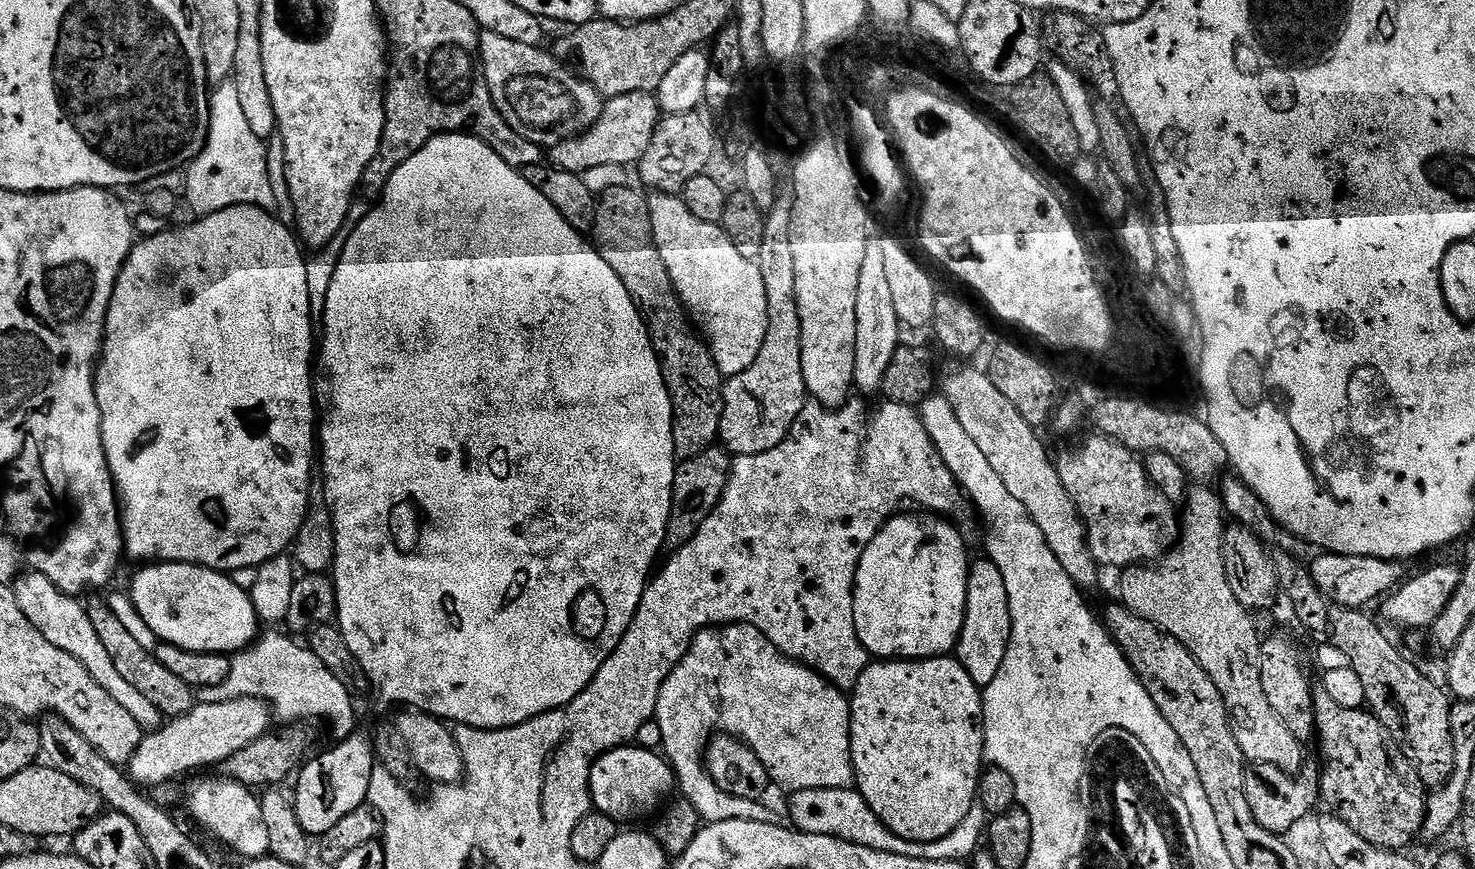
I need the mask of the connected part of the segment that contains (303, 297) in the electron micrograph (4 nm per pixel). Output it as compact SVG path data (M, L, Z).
M227 208L227 209L226 209L226 210L222 210L222 211L221 211L221 212L215 212L215 213L214 213L214 214L210 214L210 215L209 215L209 216L206 216L206 217L203 217L203 218L200 218L200 219L197 219L197 220L196 220L196 221L195 221L195 222L192 222L192 223L196 223L196 224L188 224L188 225L186 225L186 226L185 226L185 228L176 228L176 229L174 229L174 230L173 230L173 228L172 228L172 229L171 229L171 230L167 230L167 231L165 231L165 232L162 232L162 233L159 233L159 234L157 234L157 235L156 235L156 236L149 236L149 237L147 237L147 238L144 238L144 239L141 239L141 240L140 240L140 241L139 241L139 242L136 242L136 243L133 243L133 246L132 246L132 253L130 253L130 254L129 254L129 256L128 256L128 257L127 257L127 258L126 258L126 262L125 262L125 263L124 263L124 264L123 264L123 266L122 266L122 267L120 267L120 273L119 273L119 274L118 274L118 278L117 278L117 279L116 279L116 285L115 285L115 286L114 286L114 294L113 294L113 295L112 295L112 297L111 297L111 298L110 298L110 306L109 306L109 307L108 307L108 313L107 313L107 314L106 314L106 326L105 326L105 327L104 327L104 346L103 346L103 348L101 348L101 349L100 349L100 359L99 359L99 361L98 361L98 363L97 363L97 366L96 366L96 375L95 375L95 377L94 377L94 379L95 379L95 382L96 382L96 401L97 401L97 402L98 402L98 410L99 410L99 411L100 411L100 425L101 425L101 426L102 426L102 442L103 442L103 443L104 443L104 457L105 457L105 458L106 458L106 462L107 462L107 463L108 463L108 470L109 470L109 472L110 472L110 474L111 474L111 475L112 475L112 482L113 482L113 485L114 485L114 492L115 492L115 495L116 495L116 496L117 496L117 497L118 497L118 504L119 504L119 507L120 507L120 508L121 508L121 509L122 509L122 548L123 548L123 551L124 551L124 552L125 552L125 553L127 553L127 555L128 555L128 552L129 552L129 554L130 554L130 555L132 555L132 556L133 556L133 558L134 558L134 559L136 559L136 560L144 560L144 561L140 561L140 562L175 562L175 563L178 563L178 564L199 564L199 565L200 565L200 567L201 567L201 568L213 568L213 569L214 569L214 570L215 570L215 571L216 571L216 572L222 572L222 573L225 573L225 574L237 574L237 573L236 573L236 572L240 572L240 571L242 571L242 570L243 570L243 568L252 568L252 569L251 569L251 570L256 570L256 569L259 569L259 567L260 567L260 565L262 565L262 564L265 564L265 563L266 563L266 562L270 562L270 561L271 561L271 560L273 560L273 558L275 558L275 556L283 556L283 555L285 555L285 553L287 553L287 552L288 552L288 551L289 551L289 549L291 549L291 547L292 547L292 545L293 545L293 544L295 544L295 543L296 543L296 535L297 535L297 534L298 534L298 530L299 530L299 529L300 529L300 527L301 527L301 526L302 526L302 522L303 522L303 521L304 521L304 519L305 519L305 518L306 518L306 510L307 510L307 509L308 509L308 498L309 498L309 496L311 496L311 494L312 494L312 489L313 489L313 487L314 487L314 481L312 481L312 464L313 464L313 468L314 468L314 461L315 461L315 460L316 460L316 459L317 459L317 456L318 456L318 424L317 424L317 420L318 420L318 400L317 400L317 397L315 397L315 398L314 398L314 397L312 397L312 364L313 364L313 368L314 368L314 340L313 340L313 344L312 344L312 323L314 323L314 317L313 317L313 315L312 315L312 311L311 311L311 310L310 310L310 290L309 290L309 289L308 289L308 260L307 260L307 259L306 259L306 256L303 256L303 254L302 254L302 253L300 253L300 251L302 251L302 245L301 245L301 243L300 243L300 241L299 241L299 239L297 239L297 237L296 237L296 236L295 236L295 235L294 235L294 232L293 232L293 229L292 229L292 228L291 228L291 227L289 227L289 225L288 225L288 224L287 224L287 223L285 223L285 221L283 221L283 220L281 220L281 219L279 219L279 218L277 218L277 217L276 217L276 216L275 216L275 215L273 215L273 213L270 213L270 212L263 212L263 211L262 211L262 210L261 210L261 209L260 209L260 208Z

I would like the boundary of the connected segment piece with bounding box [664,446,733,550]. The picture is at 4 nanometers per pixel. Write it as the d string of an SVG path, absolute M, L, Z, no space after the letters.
M713 446L707 448L698 458L680 460L676 465L674 474L674 486L672 487L672 505L670 506L670 518L668 519L668 533L664 539L664 548L675 550L686 546L694 534L714 514L719 506L724 491L728 485L728 479L732 473L733 457L723 447Z

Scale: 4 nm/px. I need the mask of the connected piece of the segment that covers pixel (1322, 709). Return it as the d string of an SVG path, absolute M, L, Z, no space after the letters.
M1323 690L1313 695L1312 701L1316 707L1314 736L1317 741L1320 739L1320 752L1324 755L1324 772L1322 768L1318 778L1323 803L1328 803L1332 807L1329 809L1366 842L1389 850L1411 849L1424 822L1424 779L1402 754L1390 730L1371 711L1346 710Z

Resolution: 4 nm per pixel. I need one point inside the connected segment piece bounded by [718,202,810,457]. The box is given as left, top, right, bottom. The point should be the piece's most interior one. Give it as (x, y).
(761, 405)

